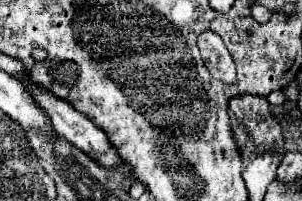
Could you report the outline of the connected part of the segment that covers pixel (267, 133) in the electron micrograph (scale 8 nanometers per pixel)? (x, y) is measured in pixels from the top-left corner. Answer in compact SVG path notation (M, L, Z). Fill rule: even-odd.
M252 94L234 96L230 100L230 110L246 128L250 128L256 146L274 144L276 148L272 150L272 154L276 156L284 154L282 128L278 120L270 114L270 104L264 96L252 96Z

